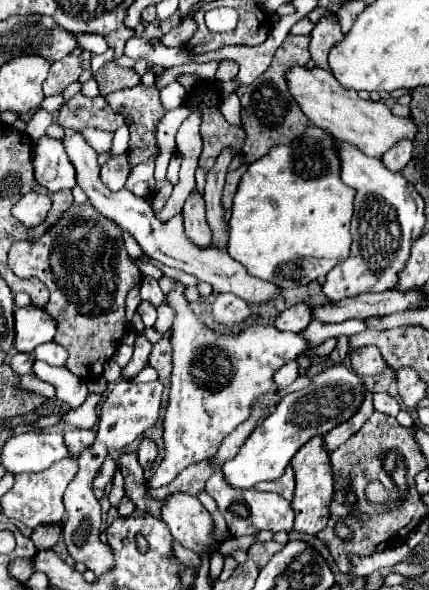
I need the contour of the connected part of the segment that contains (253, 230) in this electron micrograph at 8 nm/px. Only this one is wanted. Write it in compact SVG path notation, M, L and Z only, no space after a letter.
M308 125L300 141L286 147L278 145L268 157L254 161L242 175L228 221L228 255L242 263L252 277L270 281L280 289L302 287L322 279L334 265L348 257L354 193L340 181L340 159L334 143L330 133Z

